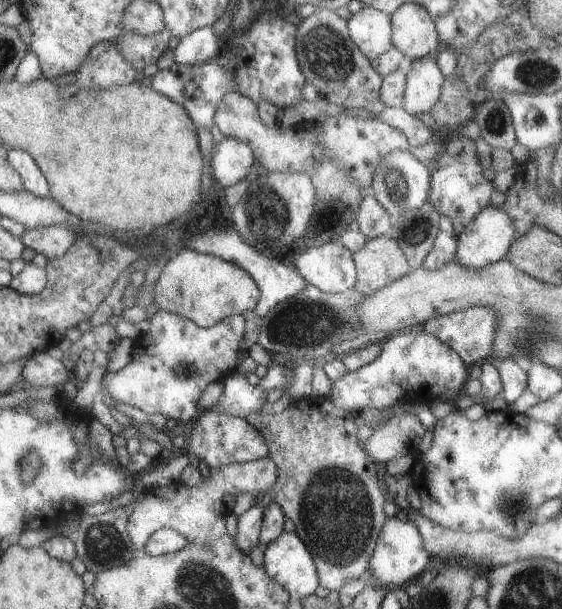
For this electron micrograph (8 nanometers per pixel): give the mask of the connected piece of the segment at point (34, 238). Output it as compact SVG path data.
M51 226L29 228L29 231L21 239L27 247L36 253L43 253L50 260L51 258L63 257L71 249L71 246L75 245L80 236L69 227Z

